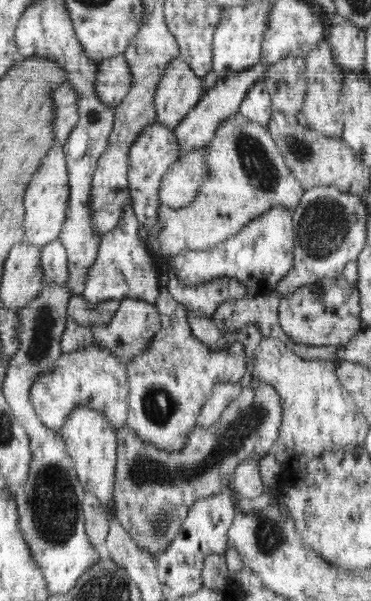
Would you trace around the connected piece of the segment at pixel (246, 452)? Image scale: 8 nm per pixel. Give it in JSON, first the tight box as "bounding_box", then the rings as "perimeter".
{"bounding_box":[114,379,282,559],"perimeter":[[[254,379],[249,382],[248,386],[245,386],[241,390],[241,394],[238,394],[238,397],[234,398],[228,406],[225,406],[222,417],[220,421],[215,426],[210,426],[210,428],[202,428],[196,426],[188,434],[187,437],[187,446],[180,452],[174,453],[174,451],[164,451],[160,450],[150,443],[142,441],[130,427],[126,424],[121,430],[117,431],[117,464],[116,464],[116,475],[114,475],[115,483],[115,492],[114,501],[116,508],[116,516],[119,523],[124,527],[124,530],[130,534],[130,537],[138,543],[138,546],[146,551],[150,551],[152,555],[156,555],[157,559],[159,554],[168,546],[171,545],[172,540],[176,536],[176,533],[180,530],[180,525],[183,523],[183,520],[186,518],[187,512],[199,499],[204,499],[210,496],[215,496],[221,494],[224,490],[227,490],[231,485],[231,477],[235,472],[235,469],[242,465],[246,461],[254,459],[261,463],[262,460],[273,454],[275,450],[275,445],[277,444],[279,435],[281,434],[281,425],[282,425],[282,401],[279,400],[279,396],[272,385],[268,385],[267,382],[262,382],[260,380]]]}

